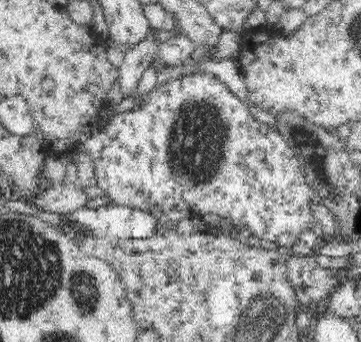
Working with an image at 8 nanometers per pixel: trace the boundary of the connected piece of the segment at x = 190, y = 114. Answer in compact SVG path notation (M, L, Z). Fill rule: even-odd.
M194 73L186 75L181 79L175 79L164 84L162 88L153 90L150 94L150 102L136 110L136 112L120 113L107 126L107 130L101 130L98 126L92 127L90 130L79 134L74 140L76 148L72 152L66 152L66 158L70 163L75 161L75 156L80 154L88 154L95 166L95 174L98 186L102 188L105 195L112 200L111 204L122 204L132 207L138 207L142 211L150 212L156 216L157 222L174 223L177 219L193 217L200 214L214 213L224 218L227 218L234 224L236 228L247 226L247 229L252 234L262 234L262 232L274 232L274 230L298 230L298 226L302 228L304 220L302 216L310 218L310 202L318 202L317 198L311 193L310 187L305 183L305 178L299 163L299 160L294 155L292 147L288 145L284 137L274 128L264 126L264 123L258 122L250 110L248 102L241 100L234 95L228 86L222 80L208 73Z

